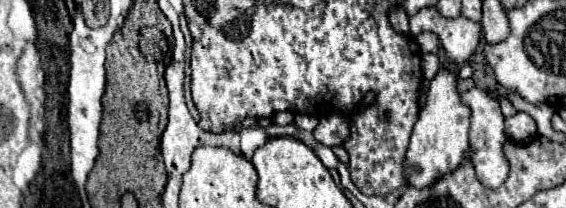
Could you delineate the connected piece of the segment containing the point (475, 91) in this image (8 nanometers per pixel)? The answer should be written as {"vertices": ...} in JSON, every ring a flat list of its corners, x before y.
{"vertices":[[473,87,467,93,461,93,461,99,467,107,471,107,471,129,469,129,469,145,475,149,473,151,473,163,475,163,475,171,477,171,477,179,485,185,485,187,499,187,507,175,509,175,509,167,507,167,507,159,501,151,501,145,505,143,507,135,505,135,505,127,503,127,503,113,499,109,499,99,491,93,487,93,485,89]]}

